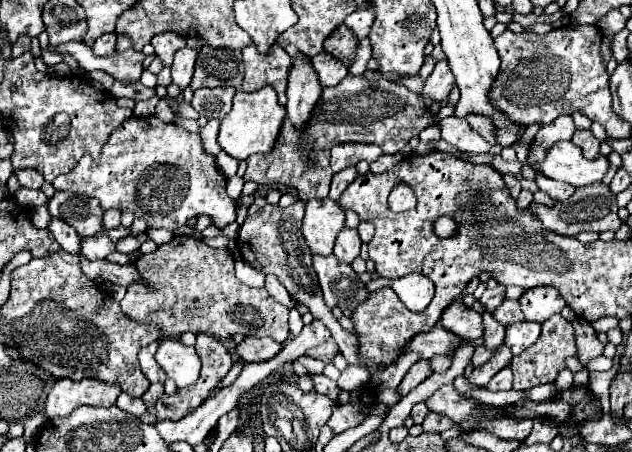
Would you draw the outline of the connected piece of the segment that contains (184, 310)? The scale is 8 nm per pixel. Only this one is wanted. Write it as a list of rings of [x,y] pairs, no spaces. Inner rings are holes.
[[[174,236],[170,244],[160,246],[154,254],[142,254],[134,266],[148,280],[150,286],[128,286],[124,300],[120,302],[124,314],[138,322],[154,322],[160,326],[166,338],[180,338],[184,332],[202,332],[216,338],[228,338],[234,334],[244,336],[272,336],[276,342],[288,340],[288,308],[270,298],[266,288],[250,288],[234,276],[234,258],[228,250],[216,250],[192,236]]]

